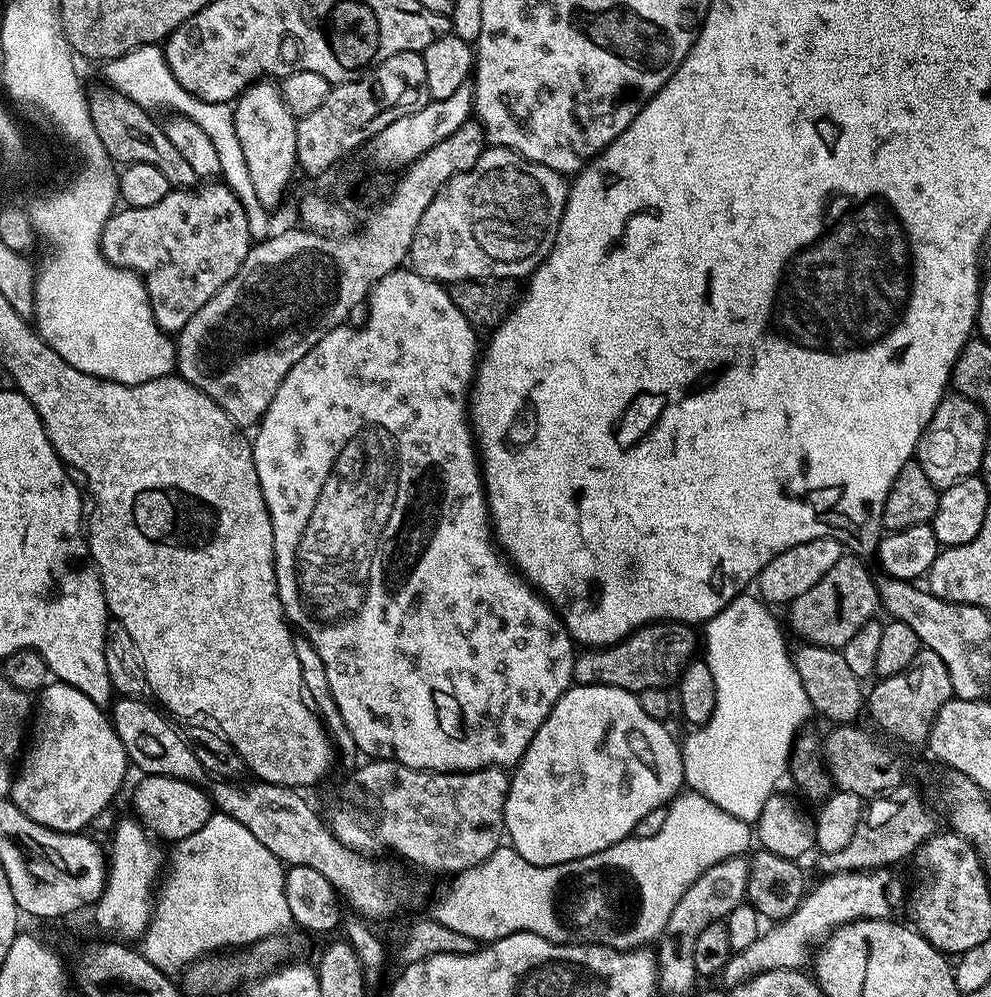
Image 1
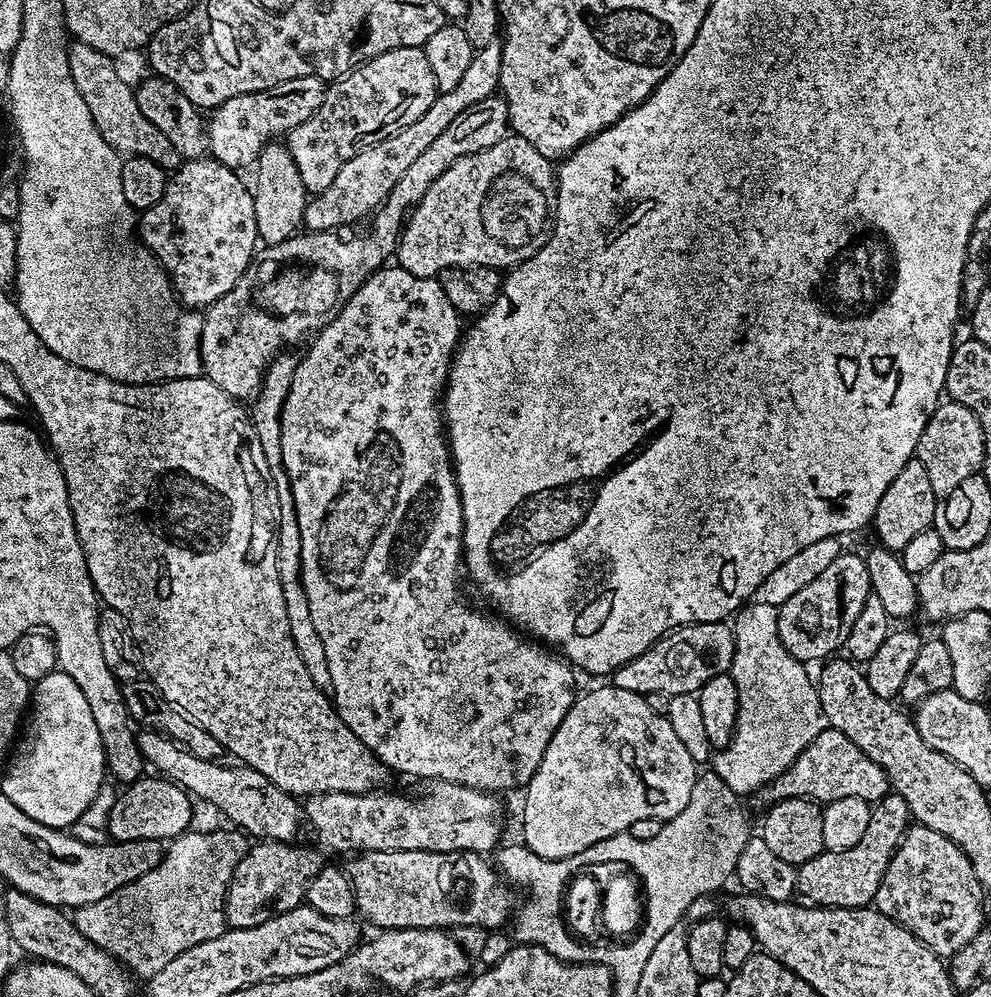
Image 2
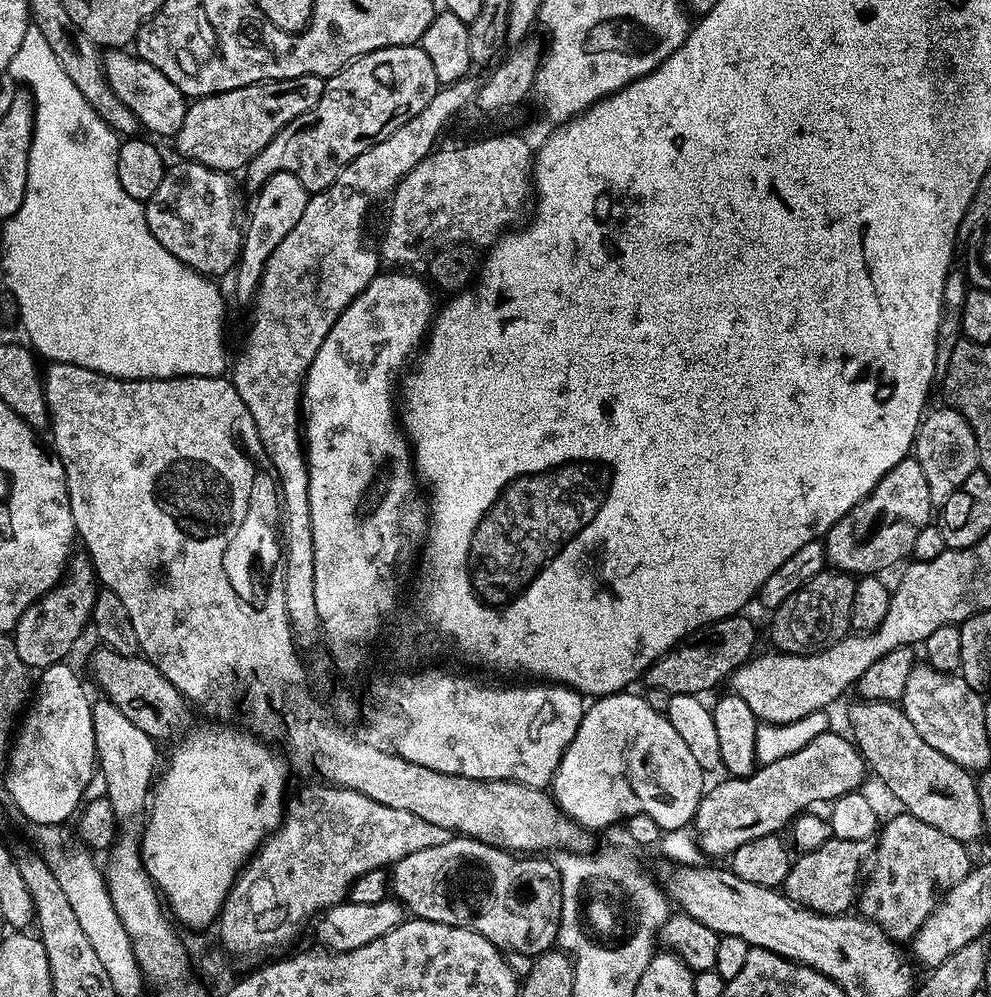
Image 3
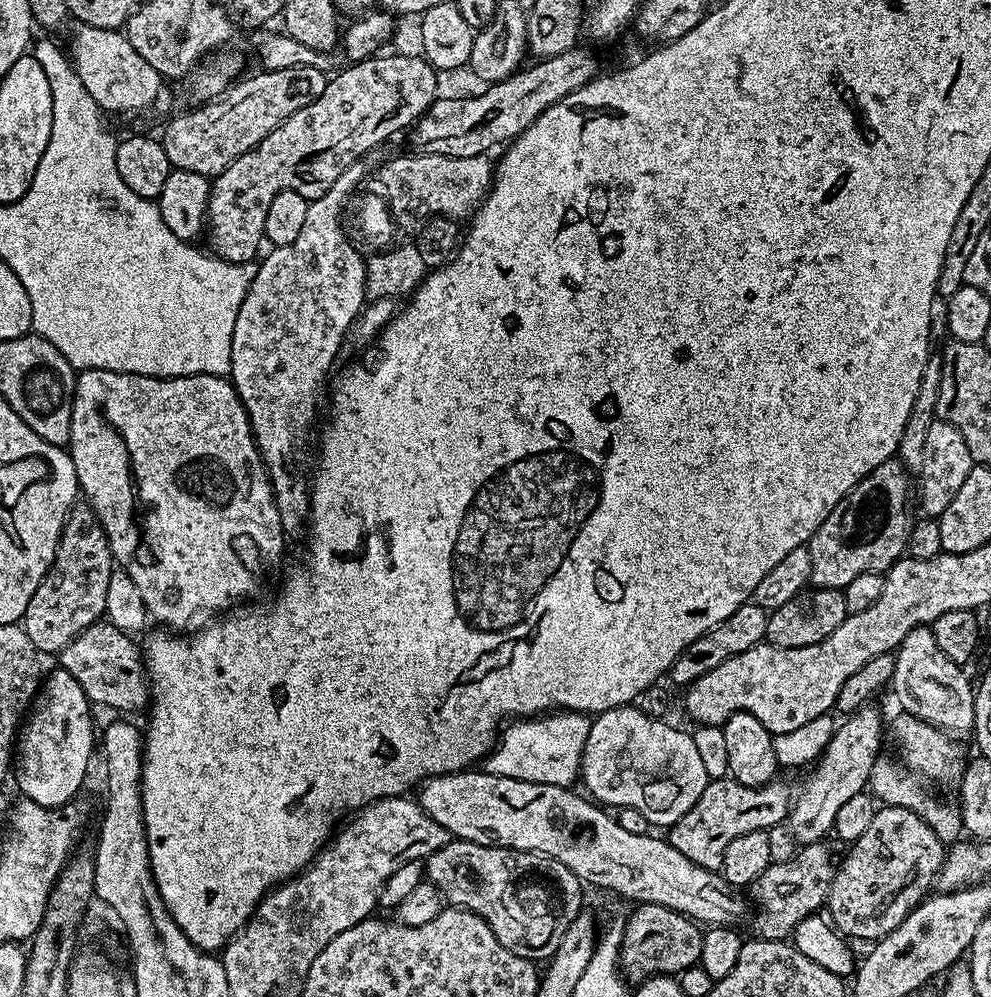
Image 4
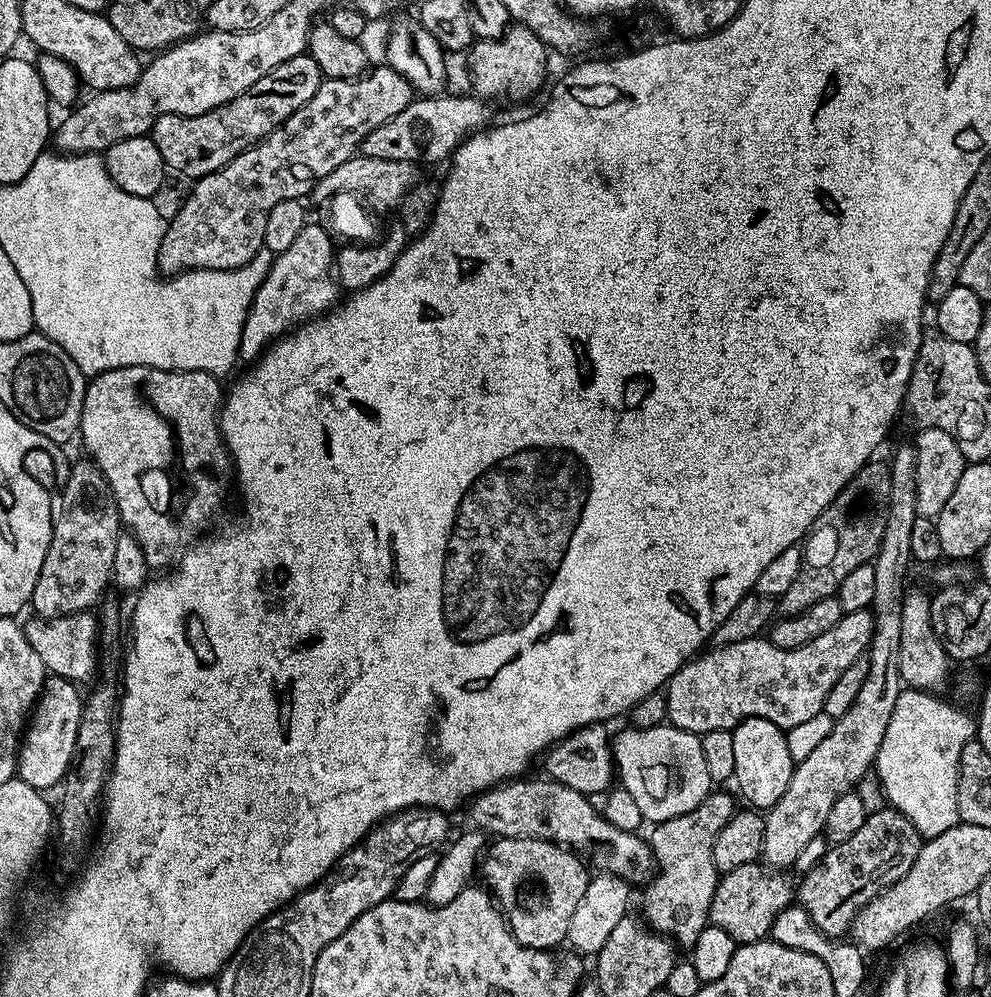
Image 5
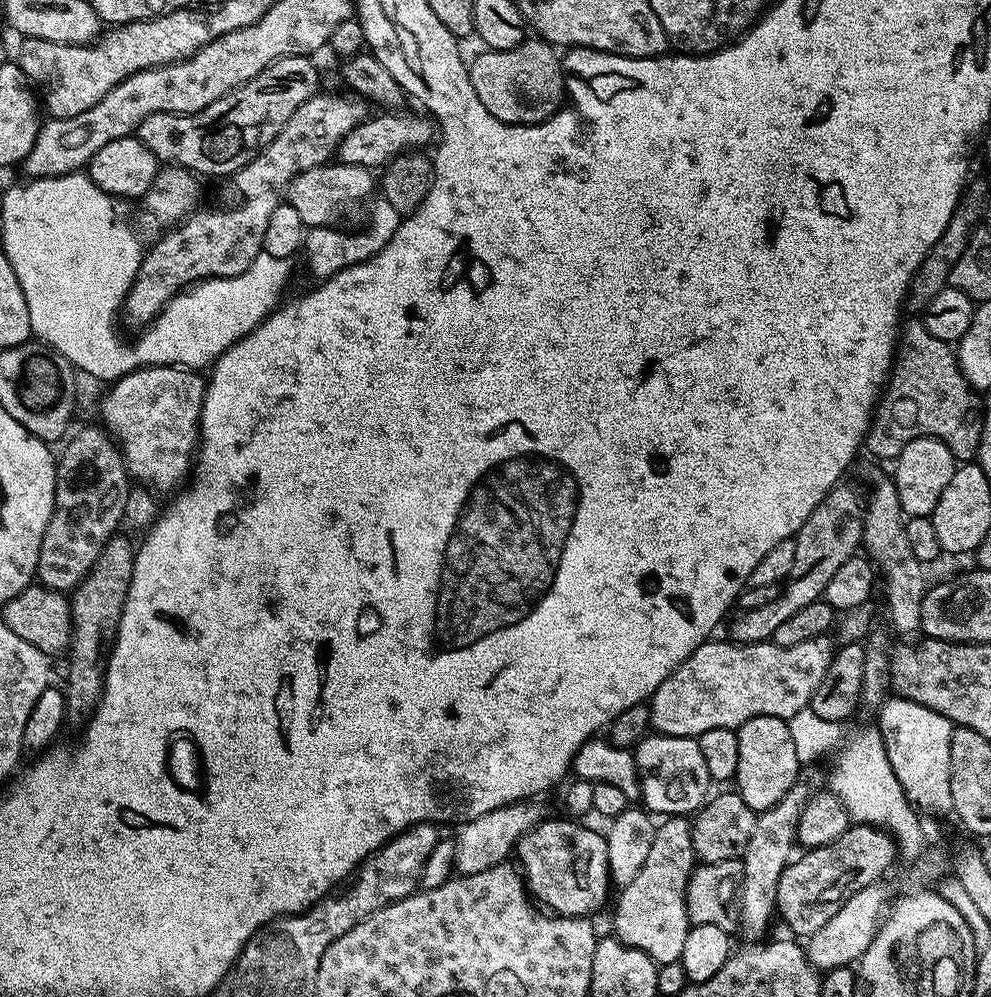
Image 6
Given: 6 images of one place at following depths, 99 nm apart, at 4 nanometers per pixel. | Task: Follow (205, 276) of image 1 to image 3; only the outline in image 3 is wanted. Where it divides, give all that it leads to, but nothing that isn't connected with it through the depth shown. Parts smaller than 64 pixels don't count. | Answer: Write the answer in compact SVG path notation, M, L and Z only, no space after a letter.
M181 159L165 171L158 190L144 204L146 222L150 226L150 234L181 260L188 268L193 268L200 275L209 278L221 278L233 267L237 267L240 259L240 248L244 244L242 231L242 212L240 216L240 200L236 197L236 184L233 177L226 172L219 172L210 166L202 166L193 160Z

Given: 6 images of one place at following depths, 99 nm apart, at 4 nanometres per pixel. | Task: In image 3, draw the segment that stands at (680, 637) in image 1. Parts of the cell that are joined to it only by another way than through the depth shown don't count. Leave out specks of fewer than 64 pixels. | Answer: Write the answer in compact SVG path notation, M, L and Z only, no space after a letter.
M748 614L715 620L677 644L671 651L665 652L647 669L646 677L648 676L649 682L654 687L661 688L664 694L705 694L715 684L720 684L723 680L725 683L757 651L756 628L752 625L751 618L744 615Z

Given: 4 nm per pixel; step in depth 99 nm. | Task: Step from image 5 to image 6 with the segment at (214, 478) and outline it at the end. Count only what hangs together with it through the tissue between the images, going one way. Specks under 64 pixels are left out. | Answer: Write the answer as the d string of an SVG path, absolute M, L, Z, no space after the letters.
M153 366L137 368L105 391L98 416L104 419L102 424L108 435L120 445L133 481L154 480L161 472L162 483L176 484L189 475L190 454L198 448L205 387L205 377L195 371L179 366Z

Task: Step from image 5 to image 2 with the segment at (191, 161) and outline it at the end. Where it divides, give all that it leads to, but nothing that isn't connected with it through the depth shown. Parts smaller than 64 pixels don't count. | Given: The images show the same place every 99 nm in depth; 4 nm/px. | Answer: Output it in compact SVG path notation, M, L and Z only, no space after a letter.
M307 76L306 78L290 78L278 86L268 88L264 92L251 92L230 98L222 102L217 108L211 109L210 115L206 120L206 135L208 138L207 151L211 159L222 162L227 168L244 170L244 167L255 165L260 157L260 152L270 141L273 141L279 134L286 134L294 126L302 126L318 106L322 106L324 101L325 81L317 76Z

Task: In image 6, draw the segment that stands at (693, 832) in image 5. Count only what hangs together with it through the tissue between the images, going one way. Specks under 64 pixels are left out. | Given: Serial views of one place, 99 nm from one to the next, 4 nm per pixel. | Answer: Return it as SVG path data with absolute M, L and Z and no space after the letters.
M687 815L670 816L663 823L656 829L650 854L646 854L646 862L642 862L642 870L638 870L634 882L619 891L616 913L612 916L616 939L642 950L657 965L680 962L682 958L682 946L690 927L686 889L692 869L698 864L692 841L692 820Z

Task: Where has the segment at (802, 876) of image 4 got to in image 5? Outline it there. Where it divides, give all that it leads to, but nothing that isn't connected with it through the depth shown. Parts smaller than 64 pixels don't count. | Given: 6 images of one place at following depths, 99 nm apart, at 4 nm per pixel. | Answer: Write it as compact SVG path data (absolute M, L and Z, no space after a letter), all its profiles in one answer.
M760 862L723 873L716 881L708 923L726 930L737 945L765 939L772 931L774 918L794 903L794 884L784 876L787 875L783 871L773 870Z

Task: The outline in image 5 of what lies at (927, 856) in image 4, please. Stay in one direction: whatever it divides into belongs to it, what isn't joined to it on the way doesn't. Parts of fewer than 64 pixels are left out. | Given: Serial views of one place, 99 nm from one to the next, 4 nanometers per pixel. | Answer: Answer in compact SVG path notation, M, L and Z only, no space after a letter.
M884 806L869 811L866 822L853 836L841 844L832 844L829 852L805 874L804 881L798 884L798 902L818 930L833 938L843 937L857 914L914 866L921 843L918 830L895 808Z

